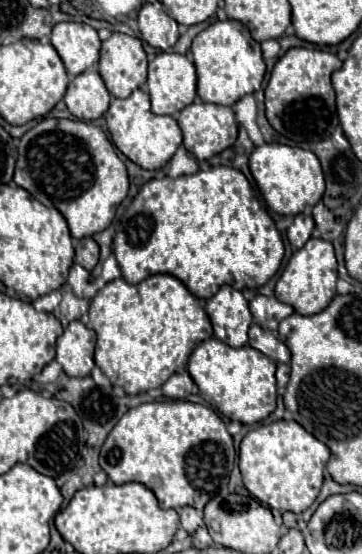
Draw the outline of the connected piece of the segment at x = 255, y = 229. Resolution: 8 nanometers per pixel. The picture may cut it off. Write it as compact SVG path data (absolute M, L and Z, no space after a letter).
M213 167L209 171L199 171L195 175L183 175L183 177L177 177L177 179L171 179L171 177L163 177L163 179L153 179L149 183L145 183L141 187L141 191L137 193L137 197L133 199L133 203L129 205L129 209L125 211L119 227L117 227L117 233L115 233L115 241L113 241L113 253L117 257L117 263L123 271L123 279L127 283L139 283L143 281L145 277L149 275L155 275L155 273L169 273L169 275L175 275L177 279L181 279L187 289L199 297L199 299L209 299L213 297L221 285L231 285L235 289L243 289L243 287L261 287L265 285L281 267L281 261L283 261L283 239L273 223L273 219L267 215L267 211L263 209L261 201L257 199L251 183L247 181L247 177L235 169L235 167Z

